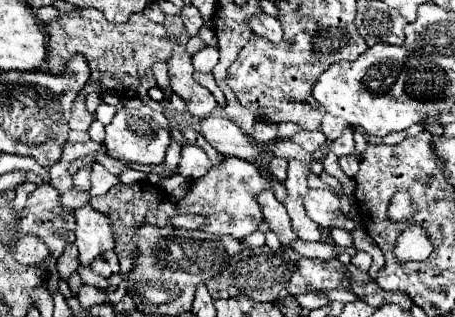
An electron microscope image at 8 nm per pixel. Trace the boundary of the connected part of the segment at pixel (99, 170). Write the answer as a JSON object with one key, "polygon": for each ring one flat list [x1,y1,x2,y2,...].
{"polygon":[[92,164,92,186,90,186,90,196,100,196,106,194,112,186,120,182,118,176,110,174,102,164]]}

